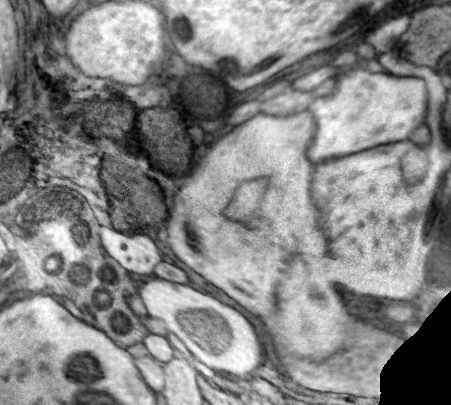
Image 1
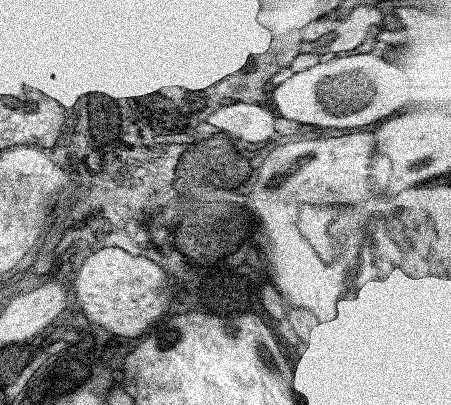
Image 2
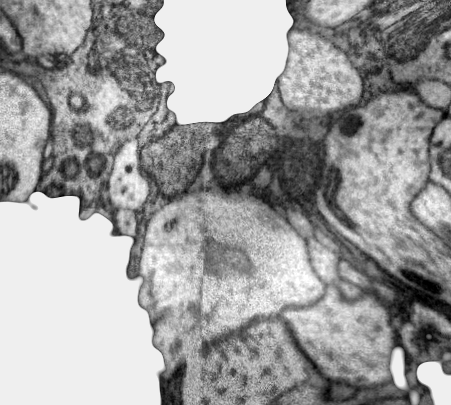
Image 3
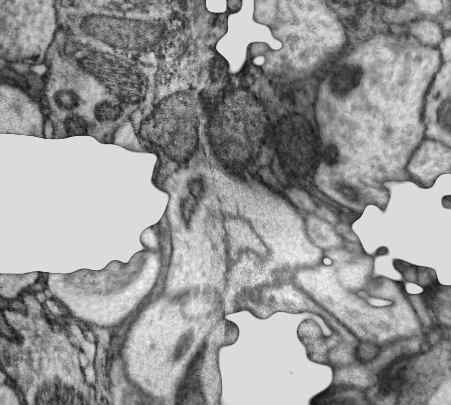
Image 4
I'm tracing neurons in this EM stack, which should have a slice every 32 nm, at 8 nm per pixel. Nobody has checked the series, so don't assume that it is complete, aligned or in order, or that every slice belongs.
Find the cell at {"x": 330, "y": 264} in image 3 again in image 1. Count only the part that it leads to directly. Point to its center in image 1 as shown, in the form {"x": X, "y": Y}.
{"x": 285, "y": 102}

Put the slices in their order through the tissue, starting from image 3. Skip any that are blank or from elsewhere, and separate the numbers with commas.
3, 1, 4, 2

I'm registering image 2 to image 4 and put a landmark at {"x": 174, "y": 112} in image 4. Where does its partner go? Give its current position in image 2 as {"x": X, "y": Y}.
{"x": 199, "y": 166}

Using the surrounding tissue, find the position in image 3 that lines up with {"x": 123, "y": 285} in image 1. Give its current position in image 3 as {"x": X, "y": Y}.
{"x": 91, "y": 185}

